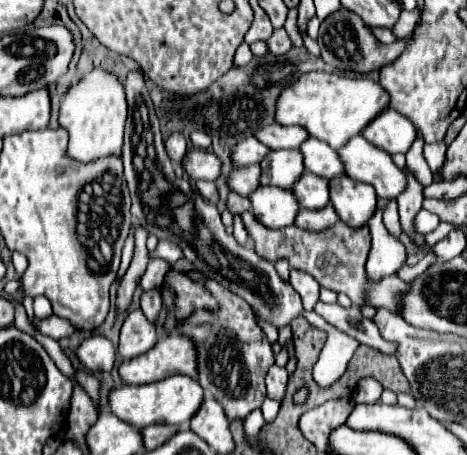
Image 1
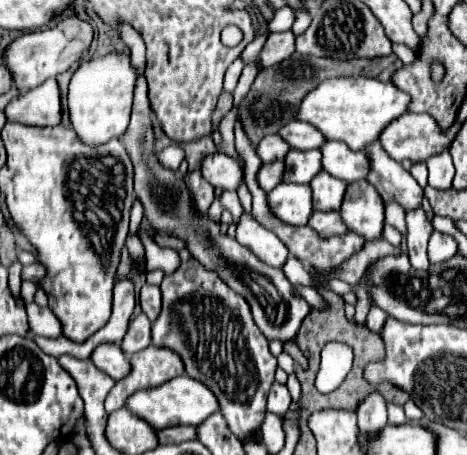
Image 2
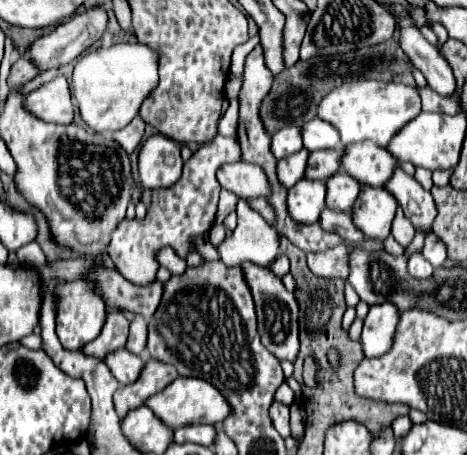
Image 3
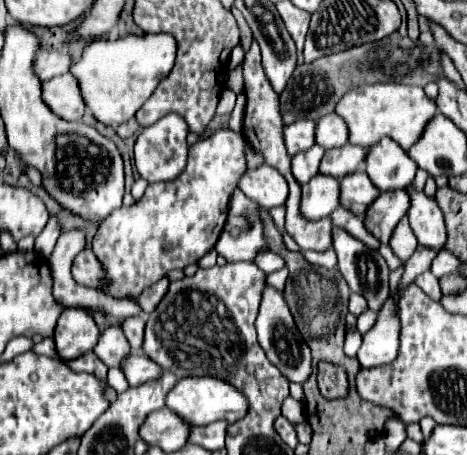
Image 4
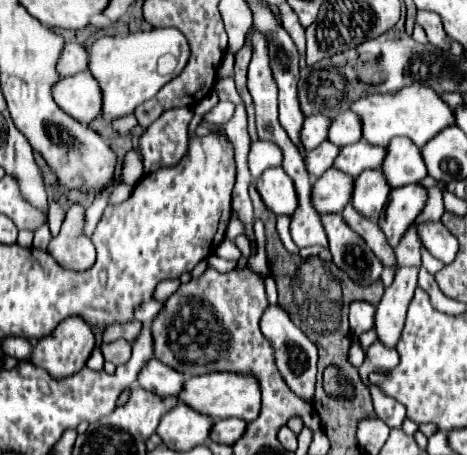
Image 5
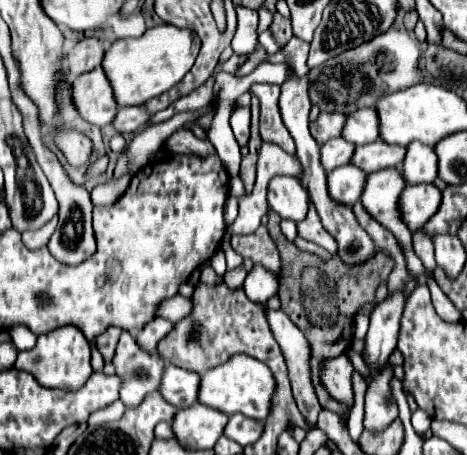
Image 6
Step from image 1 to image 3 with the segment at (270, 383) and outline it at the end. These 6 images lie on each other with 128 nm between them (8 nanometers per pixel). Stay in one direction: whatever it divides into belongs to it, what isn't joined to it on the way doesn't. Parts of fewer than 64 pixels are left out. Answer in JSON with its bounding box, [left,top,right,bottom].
[270,402,290,438]

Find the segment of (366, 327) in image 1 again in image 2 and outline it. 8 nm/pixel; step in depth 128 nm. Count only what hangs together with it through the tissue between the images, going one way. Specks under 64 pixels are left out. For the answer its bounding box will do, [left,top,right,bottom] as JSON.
[294,286,326,308]

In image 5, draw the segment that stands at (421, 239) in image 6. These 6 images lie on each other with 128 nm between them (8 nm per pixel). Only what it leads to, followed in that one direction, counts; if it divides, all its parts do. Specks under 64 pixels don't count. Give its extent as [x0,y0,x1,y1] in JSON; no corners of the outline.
[414,188,445,275]

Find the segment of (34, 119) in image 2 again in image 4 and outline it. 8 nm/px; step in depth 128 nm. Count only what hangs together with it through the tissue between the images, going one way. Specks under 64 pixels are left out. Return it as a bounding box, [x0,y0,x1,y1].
[42,72,84,120]

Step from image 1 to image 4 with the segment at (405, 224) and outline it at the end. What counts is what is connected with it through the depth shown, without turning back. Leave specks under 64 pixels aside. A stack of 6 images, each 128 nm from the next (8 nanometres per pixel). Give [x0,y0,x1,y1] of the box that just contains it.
[416,272,442,302]

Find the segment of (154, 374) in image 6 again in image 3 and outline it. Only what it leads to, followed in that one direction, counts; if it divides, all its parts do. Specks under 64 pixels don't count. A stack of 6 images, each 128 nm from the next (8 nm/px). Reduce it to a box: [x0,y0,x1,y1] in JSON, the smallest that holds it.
[82,312,130,360]

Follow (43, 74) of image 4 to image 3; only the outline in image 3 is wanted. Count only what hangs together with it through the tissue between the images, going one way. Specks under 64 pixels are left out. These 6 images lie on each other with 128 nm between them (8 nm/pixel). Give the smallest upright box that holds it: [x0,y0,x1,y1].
[8,58,40,88]

